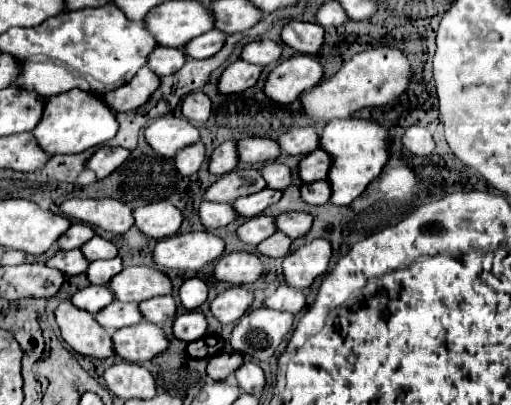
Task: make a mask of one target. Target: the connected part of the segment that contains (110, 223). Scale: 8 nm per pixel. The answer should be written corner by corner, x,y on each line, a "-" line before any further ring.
69,199
61,203
61,213
91,227
101,227
111,233
125,233
131,225
131,209
117,199

